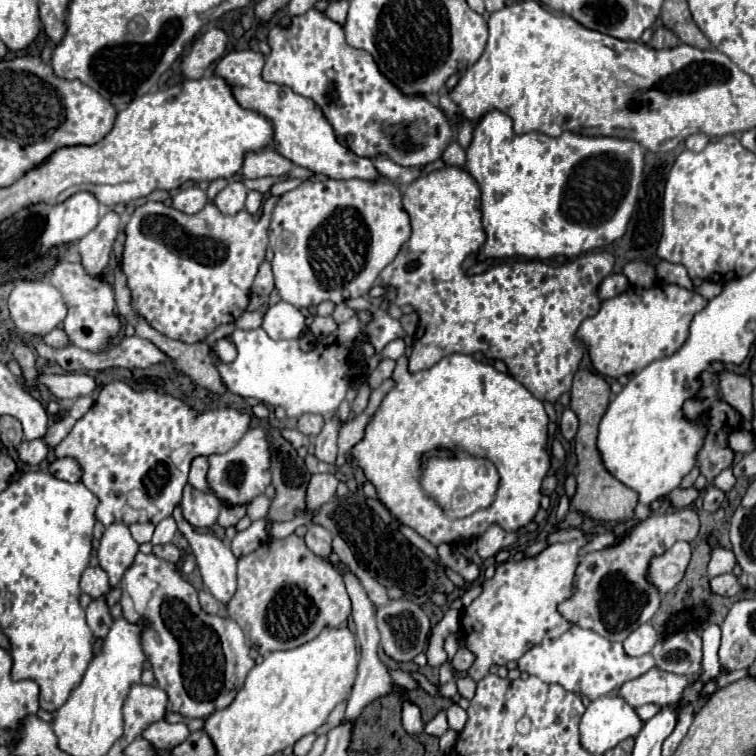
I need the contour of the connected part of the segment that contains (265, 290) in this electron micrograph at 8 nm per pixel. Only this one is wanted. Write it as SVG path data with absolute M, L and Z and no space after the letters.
M263 262L259 266L259 274L255 276L255 282L253 282L253 294L259 294L259 296L269 296L271 290L273 290L273 272L271 272L271 264L269 262Z

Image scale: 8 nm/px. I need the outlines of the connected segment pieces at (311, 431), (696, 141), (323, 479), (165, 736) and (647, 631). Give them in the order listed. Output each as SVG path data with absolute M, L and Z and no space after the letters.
M303 414L299 420L297 420L297 430L307 434L307 436L317 436L323 428L325 420L321 414Z
M691 134L691 136L685 140L685 146L687 146L687 150L691 150L691 152L701 152L707 144L709 144L709 136L707 136L707 134Z
M313 474L305 494L305 512L319 512L321 506L335 496L337 484L339 480L333 474Z
M159 720L159 722L149 724L149 728L145 728L145 732L143 732L141 736L143 736L153 748L169 750L169 748L181 744L181 742L189 736L189 730L187 730L187 724L185 724L185 722L169 724L169 722L165 722L165 720Z
M643 624L629 634L629 638L623 642L623 648L627 656L643 656L651 652L655 642L657 642L655 628L651 624Z

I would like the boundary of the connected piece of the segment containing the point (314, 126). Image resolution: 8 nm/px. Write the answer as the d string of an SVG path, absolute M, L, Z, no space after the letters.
M241 50L241 52L229 52L225 54L217 66L215 66L215 76L223 78L231 90L233 98L237 100L239 106L249 108L253 112L259 112L265 116L271 126L273 126L273 148L291 160L297 166L309 168L315 174L327 174L329 178L365 178L365 180L375 180L377 170L369 158L359 158L351 154L343 144L337 142L335 132L331 124L325 120L321 110L313 104L313 100L303 98L295 94L287 86L279 84L269 84L263 82L261 70L263 70L265 58L263 54L255 50Z

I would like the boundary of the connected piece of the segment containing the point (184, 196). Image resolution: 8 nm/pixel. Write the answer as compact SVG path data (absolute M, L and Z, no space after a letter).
M191 186L173 196L173 206L185 214L195 214L207 204L207 194L199 186Z

